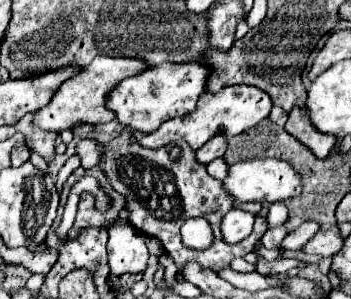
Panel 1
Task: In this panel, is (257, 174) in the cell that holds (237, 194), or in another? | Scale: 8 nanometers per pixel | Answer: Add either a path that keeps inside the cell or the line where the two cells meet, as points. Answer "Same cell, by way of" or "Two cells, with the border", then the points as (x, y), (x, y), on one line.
Same cell, by way of (247, 185)

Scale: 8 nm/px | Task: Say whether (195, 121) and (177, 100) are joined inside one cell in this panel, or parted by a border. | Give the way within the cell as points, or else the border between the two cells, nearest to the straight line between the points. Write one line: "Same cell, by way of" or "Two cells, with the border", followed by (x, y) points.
Two cells, with the border (144, 133), (155, 132), (164, 122), (190, 114), (190, 112), (197, 108), (201, 95), (207, 91)

